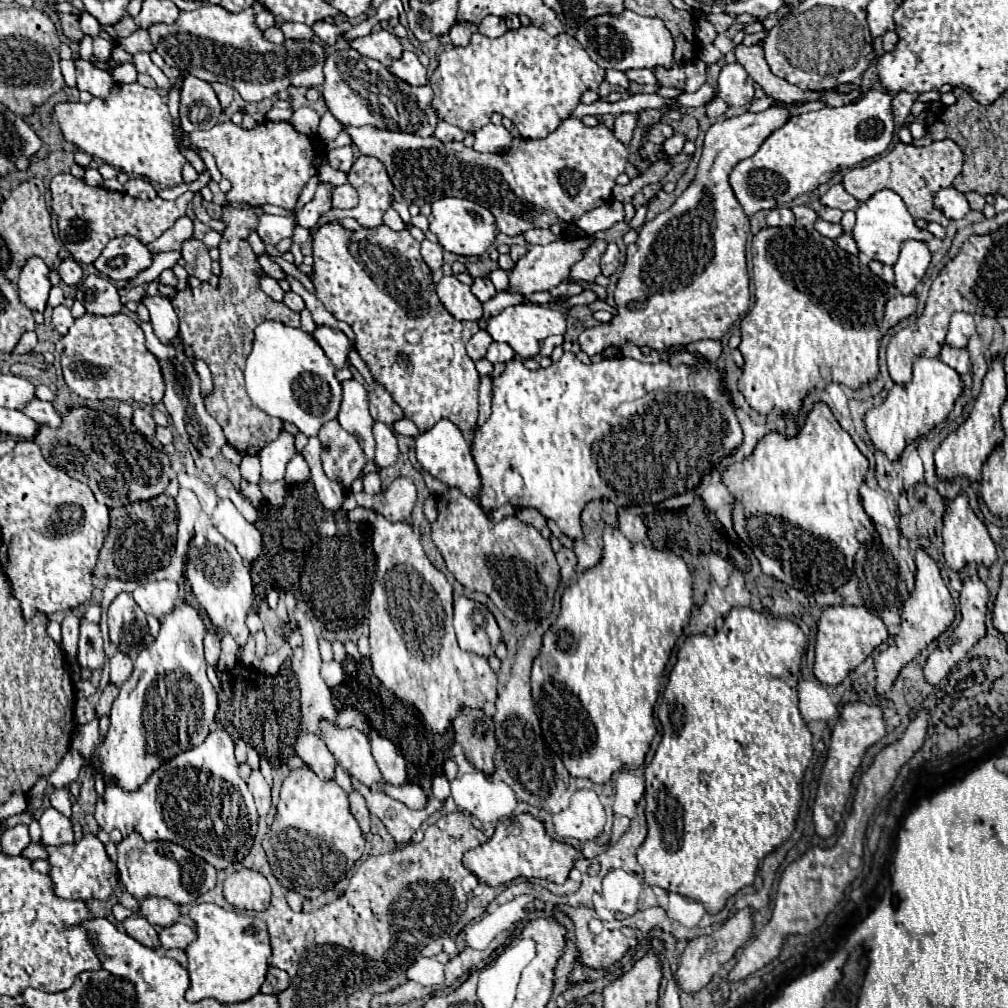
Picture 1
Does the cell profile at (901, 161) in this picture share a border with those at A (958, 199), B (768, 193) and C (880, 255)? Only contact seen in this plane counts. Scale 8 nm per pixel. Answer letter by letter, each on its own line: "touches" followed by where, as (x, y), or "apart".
A: touches (935, 207)
B: touches (854, 166)
C: touches (898, 195)

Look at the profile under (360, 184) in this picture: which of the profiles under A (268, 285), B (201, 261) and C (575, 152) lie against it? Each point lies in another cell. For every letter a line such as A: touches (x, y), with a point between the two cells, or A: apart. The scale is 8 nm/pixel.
A: apart
B: apart
C: touches (385, 170)

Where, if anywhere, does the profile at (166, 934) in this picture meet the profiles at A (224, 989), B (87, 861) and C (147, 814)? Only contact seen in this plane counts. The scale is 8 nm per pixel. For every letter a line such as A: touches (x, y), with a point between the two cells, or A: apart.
A: touches (194, 931)
B: apart
C: apart

